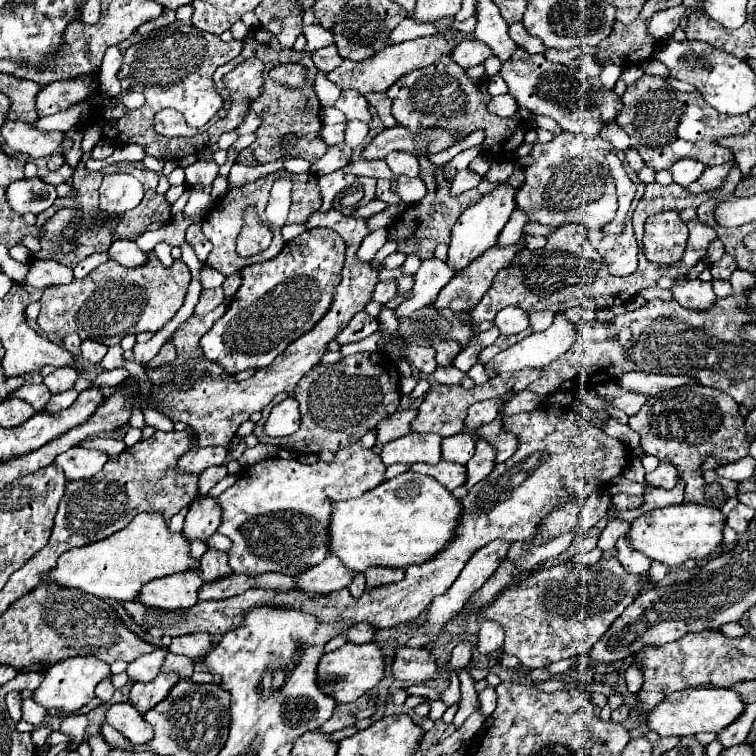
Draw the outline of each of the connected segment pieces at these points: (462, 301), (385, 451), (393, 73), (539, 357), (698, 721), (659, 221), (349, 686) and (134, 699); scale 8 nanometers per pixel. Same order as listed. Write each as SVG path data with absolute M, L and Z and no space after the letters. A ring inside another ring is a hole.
M520 239L516 245L504 249L488 249L486 253L482 253L482 257L474 259L474 263L470 263L466 269L450 279L450 283L440 291L438 299L434 301L434 307L450 307L452 311L460 313L470 309L470 305L476 305L490 287L494 273L504 265L510 265L516 251L522 247L524 241Z
M408 433L402 439L394 439L382 447L382 463L430 463L440 461L440 437L438 435L418 435Z
M458 31L454 37L454 43L446 43L440 35L432 35L432 37L418 37L412 41L404 41L400 45L390 45L380 53L374 53L372 57L368 57L366 61L352 61L352 59L344 59L342 65L334 71L330 71L326 77L336 83L340 89L356 89L358 93L366 95L370 91L386 91L390 85L394 85L394 81L398 81L398 77L402 77L404 73L410 73L414 69L426 67L430 63L434 63L442 53L450 53L456 45L458 39L472 39L474 35L462 33Z
M556 315L554 323L540 333L532 333L498 353L492 363L486 365L490 377L496 373L518 371L524 367L544 367L558 359L576 341L576 325L564 315Z
M688 687L682 691L674 691L668 693L664 697L664 701L660 701L648 715L642 715L648 723L648 727L662 735L696 735L702 731L712 731L712 733L720 733L726 725L730 725L730 721L734 721L734 717L738 717L744 709L742 697L734 691L728 689L718 689L718 687Z
M670 209L664 213L656 213L646 221L642 245L648 261L668 267L682 257L686 239L686 225L680 221L680 215Z
M346 643L340 649L322 655L316 675L322 693L330 695L336 703L352 703L378 685L378 681L384 675L384 657L374 643L364 643L364 645Z
M160 673L156 679L152 679L150 683L134 683L128 695L128 701L136 707L136 711L142 715L148 709L152 709L158 701L162 701L162 697L166 697L166 693L170 691L170 687L178 681L176 675L166 675Z

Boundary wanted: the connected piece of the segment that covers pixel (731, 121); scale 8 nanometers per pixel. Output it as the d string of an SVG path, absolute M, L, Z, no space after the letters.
M644 75L636 79L632 85L626 87L620 101L622 101L622 111L618 113L616 123L628 133L632 147L642 155L644 163L652 167L654 171L670 169L670 165L686 158L706 163L706 165L730 163L730 149L720 147L718 141L722 137L730 137L730 133L744 135L752 129L752 121L748 119L748 115L726 115L726 113L718 113L714 107L704 107L702 111L700 93L682 93L670 87L664 77L656 77L656 75Z

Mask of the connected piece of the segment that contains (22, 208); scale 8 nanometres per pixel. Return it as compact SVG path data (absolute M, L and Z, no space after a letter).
M40 177L18 179L8 185L6 201L14 213L42 213L56 201L56 187Z

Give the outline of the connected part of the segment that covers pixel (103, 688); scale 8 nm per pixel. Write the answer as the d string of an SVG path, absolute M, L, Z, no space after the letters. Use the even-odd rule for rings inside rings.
M106 677L106 679L102 679L102 683L98 683L98 685L96 685L96 697L98 697L98 699L108 701L108 699L112 697L112 693L114 693L114 687L112 687L112 683L110 683L110 679L108 679L108 677Z

